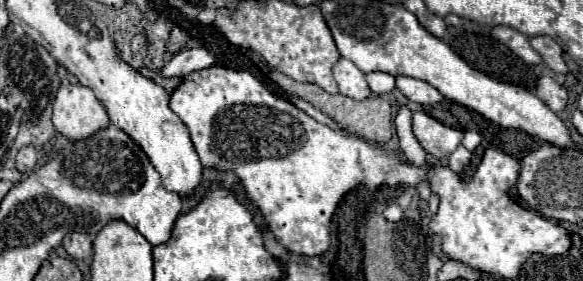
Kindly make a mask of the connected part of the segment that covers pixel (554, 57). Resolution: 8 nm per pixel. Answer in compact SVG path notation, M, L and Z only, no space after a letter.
M539 35L539 37L531 37L531 47L541 55L543 63L551 71L567 73L567 65L563 61L563 49L557 45L557 41L553 41L547 35Z

